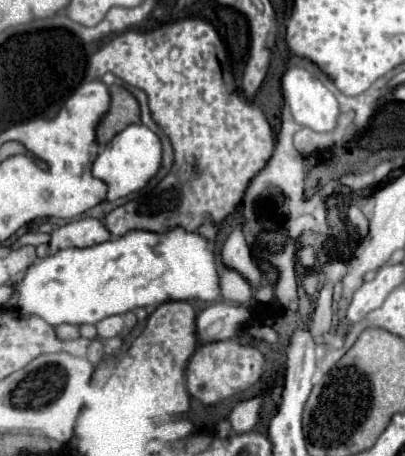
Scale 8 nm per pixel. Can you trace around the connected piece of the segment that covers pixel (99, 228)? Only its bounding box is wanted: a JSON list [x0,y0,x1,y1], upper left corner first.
[48,217,112,255]

